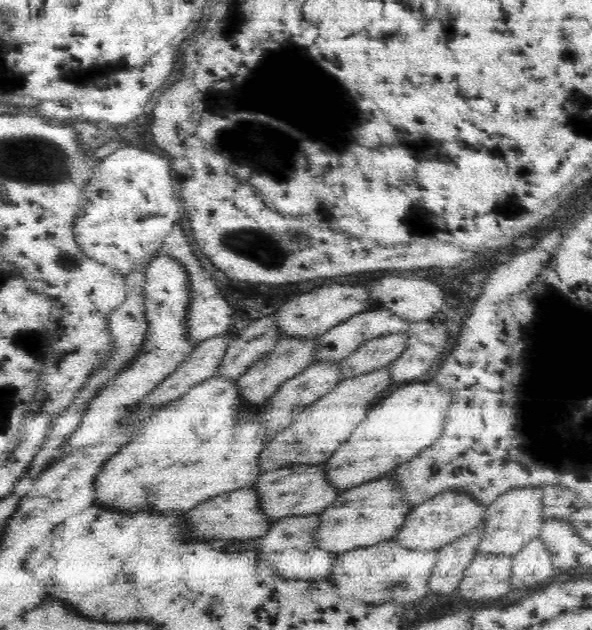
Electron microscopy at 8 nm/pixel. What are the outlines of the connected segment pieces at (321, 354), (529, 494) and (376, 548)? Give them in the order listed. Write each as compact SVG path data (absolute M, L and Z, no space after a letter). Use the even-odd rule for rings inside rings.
M384 308L368 309L360 314L348 318L344 322L333 326L316 340L316 361L338 361L350 356L358 347L370 339L378 339L387 334L408 333L411 325L400 315Z
M524 487L501 494L486 507L484 514L484 536L476 548L476 554L515 555L529 540L539 536L542 528L542 494L540 487Z
M392 538L371 547L338 554L336 564L332 566L332 574L327 578L336 587L338 596L343 599L360 600L374 605L394 601L398 609L407 608L430 593L428 582L438 551L404 548Z

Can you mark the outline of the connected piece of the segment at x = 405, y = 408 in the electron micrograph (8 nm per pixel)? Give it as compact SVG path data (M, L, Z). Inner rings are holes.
M434 382L408 384L369 408L354 433L326 462L326 475L340 492L386 475L396 466L418 456L444 432L444 420L454 396Z

